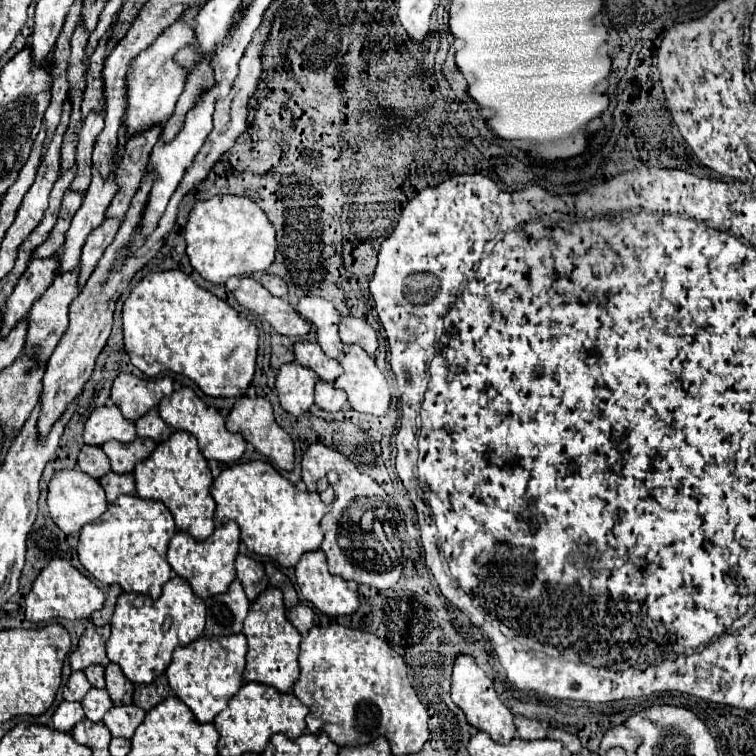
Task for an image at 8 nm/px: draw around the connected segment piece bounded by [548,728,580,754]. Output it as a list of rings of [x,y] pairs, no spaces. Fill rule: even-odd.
[[[550,728],[550,730],[548,730],[548,736],[560,740],[562,746],[564,746],[564,750],[566,750],[568,754],[576,754],[576,752],[580,750],[580,740],[578,740],[578,736],[574,736],[574,734],[570,734],[570,732],[562,730],[562,728]]]

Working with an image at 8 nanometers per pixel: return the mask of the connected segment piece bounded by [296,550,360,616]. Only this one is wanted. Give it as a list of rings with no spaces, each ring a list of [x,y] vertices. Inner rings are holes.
[[[322,550],[306,552],[296,564],[296,582],[302,596],[328,616],[356,612],[358,594],[348,588],[348,582],[330,574]]]

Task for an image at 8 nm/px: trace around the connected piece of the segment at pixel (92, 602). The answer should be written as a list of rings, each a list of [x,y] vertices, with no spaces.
[[[54,558],[50,560],[34,580],[30,594],[26,596],[26,618],[30,622],[46,622],[54,618],[88,618],[94,610],[102,608],[104,592],[82,572],[78,572],[68,560]]]

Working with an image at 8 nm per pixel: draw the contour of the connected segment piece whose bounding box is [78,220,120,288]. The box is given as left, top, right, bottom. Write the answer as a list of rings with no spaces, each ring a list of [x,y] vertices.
[[[104,220],[94,232],[90,232],[84,248],[82,248],[82,258],[80,258],[80,276],[78,276],[78,288],[86,284],[90,278],[94,266],[98,264],[100,256],[104,254],[106,246],[112,244],[114,234],[118,232],[120,222],[118,220]]]

